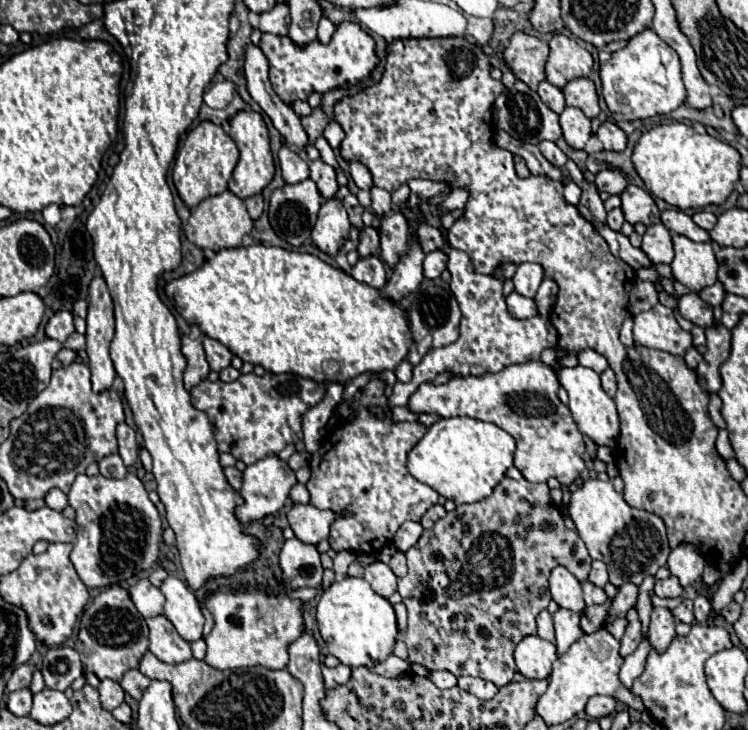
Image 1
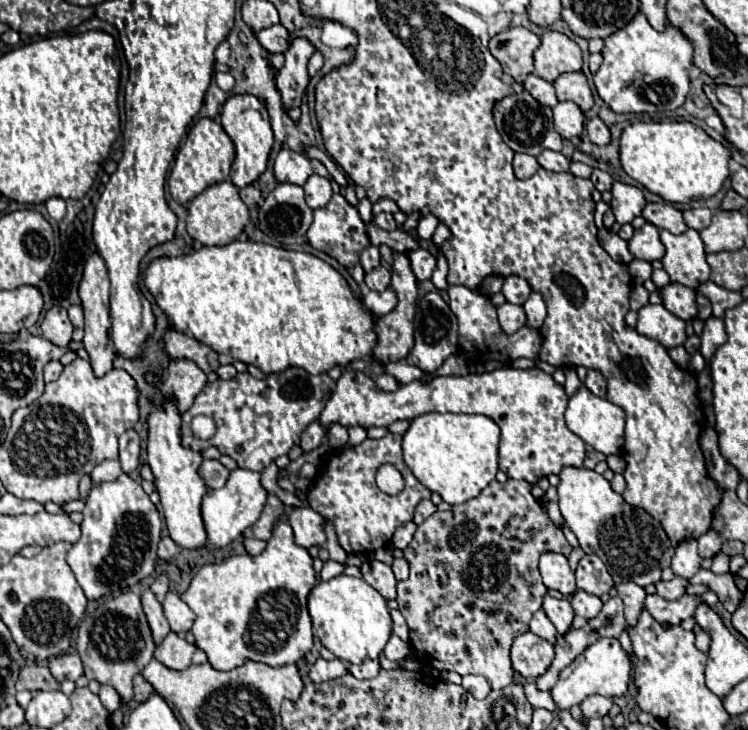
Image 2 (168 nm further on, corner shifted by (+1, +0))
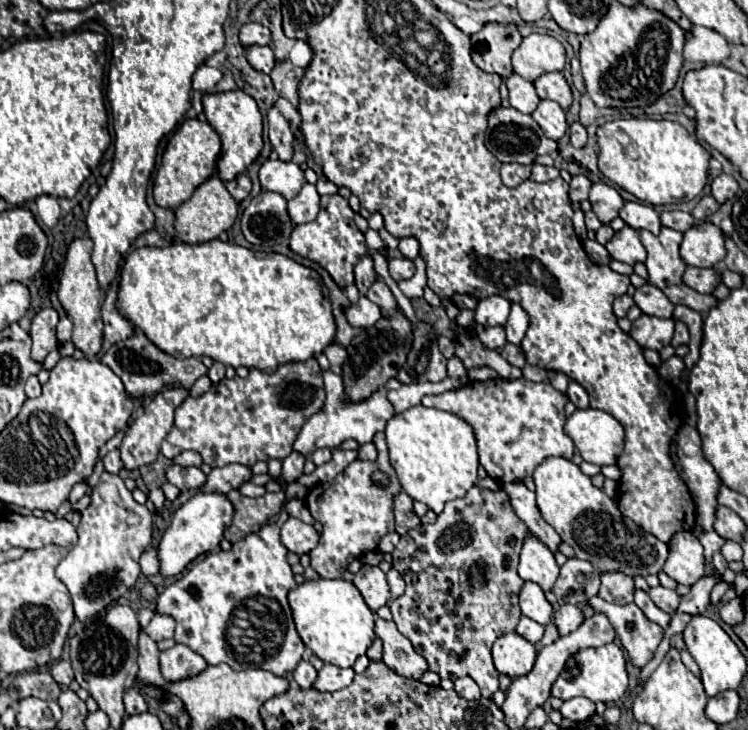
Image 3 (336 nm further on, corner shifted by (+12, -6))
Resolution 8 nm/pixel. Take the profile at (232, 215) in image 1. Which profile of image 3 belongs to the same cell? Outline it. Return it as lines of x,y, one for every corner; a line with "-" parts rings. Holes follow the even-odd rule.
214,174
214,176
210,176
204,184
200,184
200,186
196,188
196,192
194,192
186,202
182,202
174,212
176,212
174,228
176,228
178,240
182,240
182,242
186,242
186,244
198,244
198,242
214,240
214,238
218,238
222,232
230,230
230,226
234,224
236,214
238,214
238,204
236,204
236,200
230,196
230,192
226,190
224,182

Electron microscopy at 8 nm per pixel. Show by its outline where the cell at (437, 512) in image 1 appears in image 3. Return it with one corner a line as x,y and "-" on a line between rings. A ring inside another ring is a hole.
404,492
394,496
394,518
396,518
396,532
400,536
420,524
420,518
412,510
412,498

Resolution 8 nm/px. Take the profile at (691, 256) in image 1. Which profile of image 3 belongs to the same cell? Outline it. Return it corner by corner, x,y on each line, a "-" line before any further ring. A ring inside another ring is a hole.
662,226
660,234
652,234
648,230
638,230
638,234
648,252
646,268
650,274
650,284
656,288
682,284
682,274
686,268
680,260
682,232

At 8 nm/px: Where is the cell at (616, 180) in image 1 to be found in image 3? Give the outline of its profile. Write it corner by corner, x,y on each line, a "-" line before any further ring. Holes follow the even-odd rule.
572,176
570,180
570,190
568,190
568,196
572,202
582,202
588,198
588,192
590,192
590,186
592,182
586,178
586,176

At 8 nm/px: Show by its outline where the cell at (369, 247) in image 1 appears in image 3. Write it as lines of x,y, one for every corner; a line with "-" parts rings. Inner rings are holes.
364,256
364,258
358,262
354,274
356,274
356,286
358,286
360,294
366,294
366,292
370,290
370,286
378,280
378,274
374,272
372,258
370,258
370,256

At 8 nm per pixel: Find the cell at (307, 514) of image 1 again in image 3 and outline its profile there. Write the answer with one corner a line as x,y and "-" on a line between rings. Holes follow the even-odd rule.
292,516
282,524
280,536
282,536
282,544
298,556
308,554
318,544
318,532
314,530
314,526
304,524
302,520

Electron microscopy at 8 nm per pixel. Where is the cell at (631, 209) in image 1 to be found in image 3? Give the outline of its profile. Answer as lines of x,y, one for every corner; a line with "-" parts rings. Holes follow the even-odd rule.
604,182
592,184
588,200
592,204
592,212
598,216
598,220
602,224
608,224
610,220
614,220
618,216
618,210
624,204
624,200
620,198
620,194
612,186
608,186

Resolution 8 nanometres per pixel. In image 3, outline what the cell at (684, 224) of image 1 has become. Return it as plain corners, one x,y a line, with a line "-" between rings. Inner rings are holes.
624,202
624,206
618,210
618,216
634,230
646,228
652,234
656,234
662,228
658,212
652,206
642,204
642,202

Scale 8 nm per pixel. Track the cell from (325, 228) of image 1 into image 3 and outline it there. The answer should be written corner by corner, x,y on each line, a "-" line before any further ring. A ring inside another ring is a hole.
340,194
320,198
318,218
308,224
300,224
292,230
290,250
296,252
298,256
304,256
320,264
342,290
354,282
354,266
358,264
360,258
368,254
364,234
354,224
354,212
348,206
348,200
342,198

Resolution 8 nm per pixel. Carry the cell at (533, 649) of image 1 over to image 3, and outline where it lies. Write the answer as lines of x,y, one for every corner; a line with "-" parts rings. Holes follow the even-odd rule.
510,632
496,638
492,646
492,658
500,674
518,678
532,670
534,660
536,660
536,648
534,644
524,640
520,634

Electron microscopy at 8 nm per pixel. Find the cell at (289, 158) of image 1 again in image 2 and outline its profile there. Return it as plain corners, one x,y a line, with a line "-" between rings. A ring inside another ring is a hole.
281,150
275,158
275,178
279,182
291,182
303,186
305,180
311,176
313,168
309,164
309,158
293,152
293,150

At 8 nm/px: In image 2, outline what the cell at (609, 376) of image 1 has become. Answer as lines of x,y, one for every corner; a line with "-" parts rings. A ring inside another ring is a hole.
589,370
585,382
587,382
587,388
589,388
593,394
597,394
599,398
605,398
605,396
607,396
607,382
605,382
605,378
601,376
599,370

